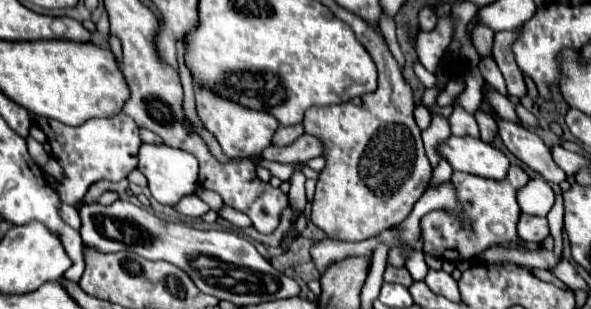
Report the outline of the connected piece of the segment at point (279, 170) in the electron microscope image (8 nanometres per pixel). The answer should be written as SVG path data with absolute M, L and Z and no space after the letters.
M260 160L260 162L256 162L256 164L268 168L268 170L270 170L274 176L278 176L282 182L288 180L288 178L292 176L292 172L294 172L294 166L298 166L298 164L278 164L278 162L268 162L268 160Z

